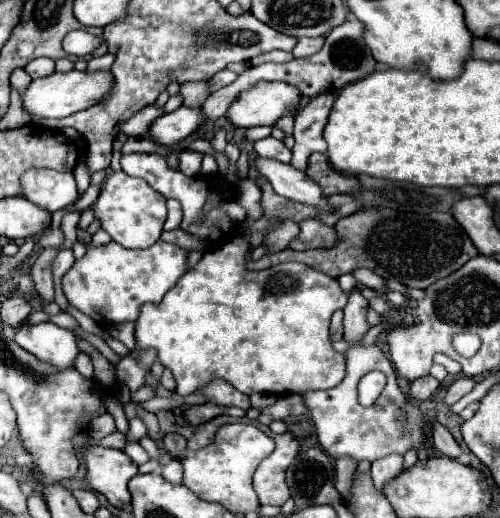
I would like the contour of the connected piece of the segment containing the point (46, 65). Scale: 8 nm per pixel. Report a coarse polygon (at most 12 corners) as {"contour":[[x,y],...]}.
{"contour":[[34,59],[24,67],[32,79],[54,71],[54,61]]}

